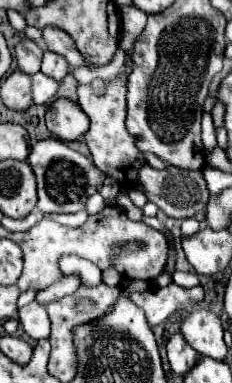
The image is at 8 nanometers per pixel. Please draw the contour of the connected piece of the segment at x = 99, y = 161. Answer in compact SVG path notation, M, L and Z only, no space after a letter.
M120 73L114 83L106 83L106 93L102 97L96 97L90 85L78 87L78 103L82 111L90 117L90 129L84 135L84 141L92 153L92 161L102 169L106 175L114 177L122 187L132 187L136 183L136 173L128 173L130 167L140 169L144 165L144 153L136 147L134 137L126 131L124 119L126 119L126 85L124 75Z

